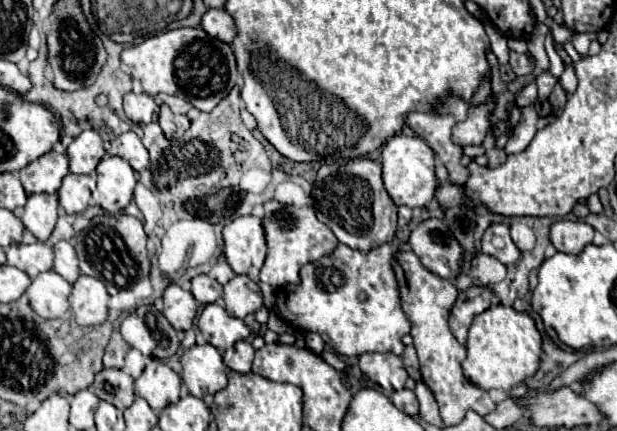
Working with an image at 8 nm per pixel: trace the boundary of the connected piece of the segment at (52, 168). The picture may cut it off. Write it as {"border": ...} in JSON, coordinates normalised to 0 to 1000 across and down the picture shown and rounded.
{"border":[[[79,353],[34,394],[34,427],[44,450],[89,450],[99,436],[105,404],[112,404],[109,357]]]}

